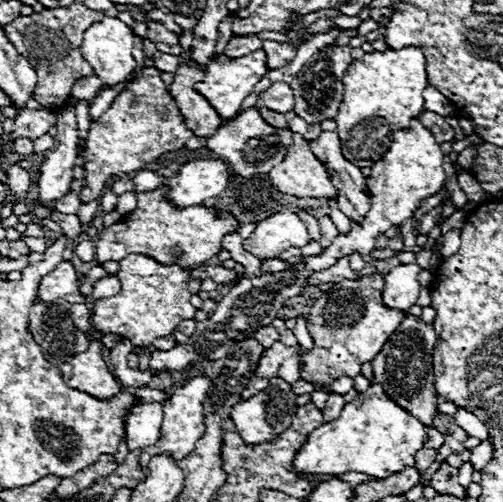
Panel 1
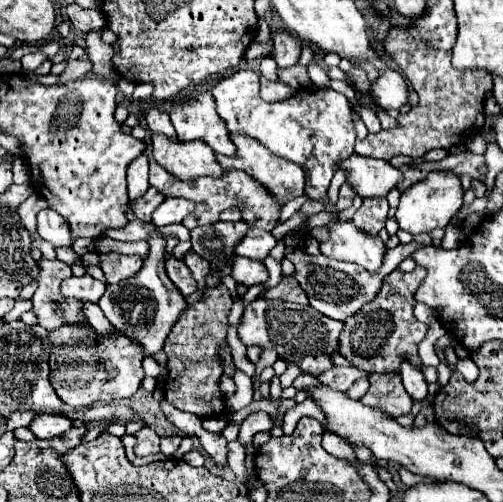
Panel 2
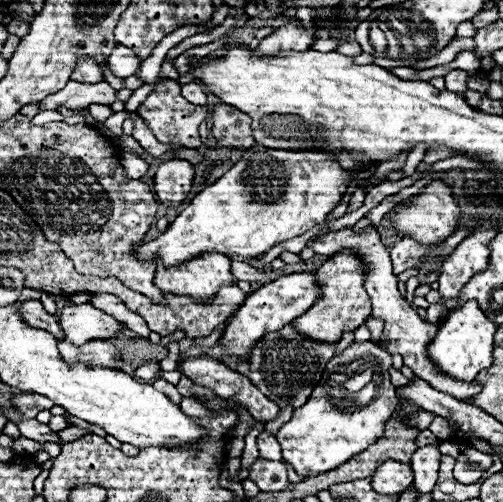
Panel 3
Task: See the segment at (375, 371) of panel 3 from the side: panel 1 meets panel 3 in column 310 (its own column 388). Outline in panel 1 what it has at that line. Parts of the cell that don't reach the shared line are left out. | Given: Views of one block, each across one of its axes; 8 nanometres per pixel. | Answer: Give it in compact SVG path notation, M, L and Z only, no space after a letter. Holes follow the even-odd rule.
M370 384L366 392L356 394L352 404L342 408L342 414L312 430L308 442L300 448L300 456L294 458L294 468L302 474L344 474L360 472L374 478L386 478L400 472L406 466L414 466L414 454L426 442L426 426L400 408L378 384Z

